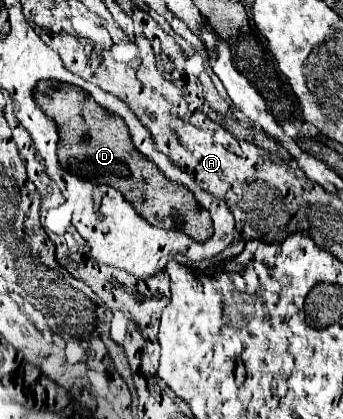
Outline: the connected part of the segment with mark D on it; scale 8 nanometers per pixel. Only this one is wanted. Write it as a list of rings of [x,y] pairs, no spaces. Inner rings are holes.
[[[40,80],[34,88],[34,100],[42,112],[56,122],[60,136],[56,154],[64,170],[82,180],[116,188],[134,210],[156,228],[182,230],[196,242],[206,242],[212,236],[214,230],[208,212],[198,206],[188,188],[164,178],[156,166],[132,146],[128,126],[120,116],[106,112],[84,90],[54,80]]]

